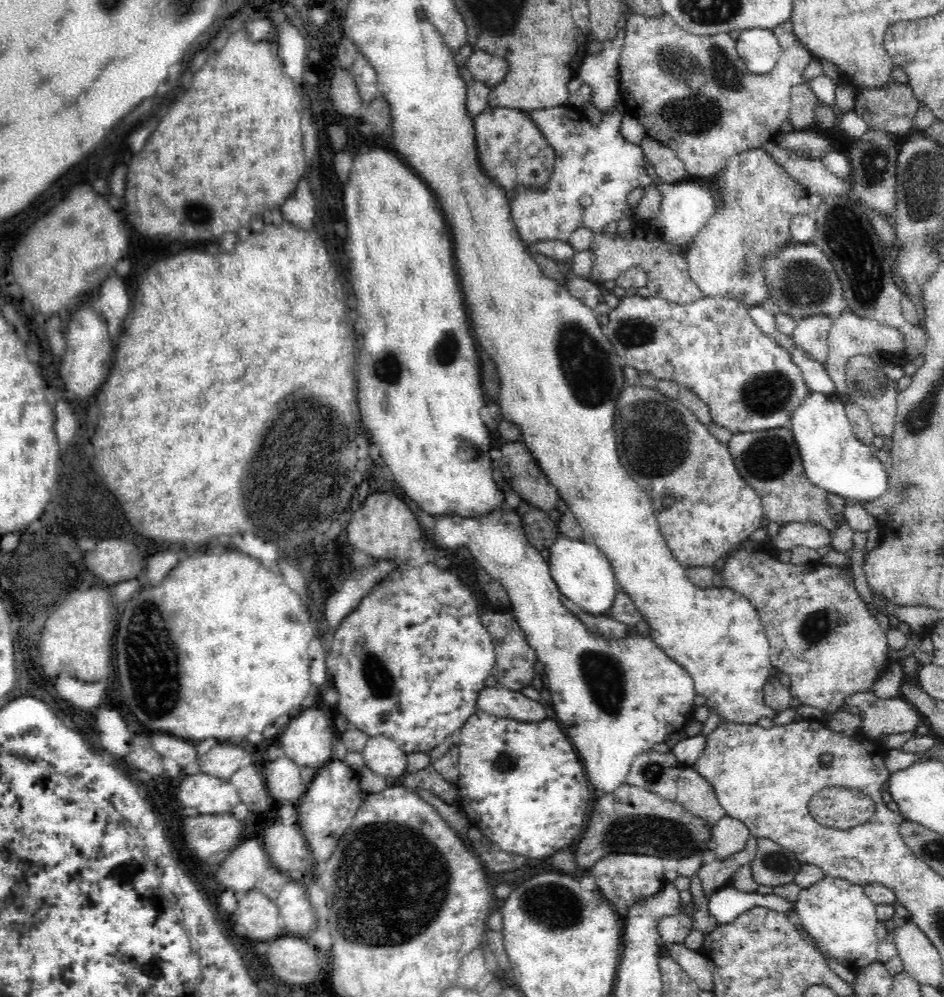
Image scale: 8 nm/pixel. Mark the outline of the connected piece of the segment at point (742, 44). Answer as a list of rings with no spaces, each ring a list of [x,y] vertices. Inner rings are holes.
[[[742,30],[736,40],[736,50],[750,74],[768,74],[776,68],[782,56],[780,42],[772,30]]]

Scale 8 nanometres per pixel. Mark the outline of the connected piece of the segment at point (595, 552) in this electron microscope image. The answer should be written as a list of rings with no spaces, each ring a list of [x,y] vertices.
[[[558,534],[556,542],[550,546],[548,564],[550,564],[556,586],[570,602],[574,602],[576,606],[584,608],[588,614],[594,614],[594,616],[608,614],[608,610],[614,604],[614,598],[618,594],[618,578],[614,574],[614,568],[608,562],[608,558],[600,552],[598,546]]]

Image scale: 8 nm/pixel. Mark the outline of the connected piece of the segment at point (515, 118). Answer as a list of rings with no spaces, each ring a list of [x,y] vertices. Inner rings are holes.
[[[486,106],[486,110],[474,118],[474,128],[480,168],[500,188],[504,188],[510,202],[518,184],[546,190],[546,184],[554,172],[556,154],[528,112],[524,114],[522,110]]]

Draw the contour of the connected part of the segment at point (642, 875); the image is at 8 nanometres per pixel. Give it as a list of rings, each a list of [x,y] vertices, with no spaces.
[[[608,854],[600,862],[596,862],[596,866],[590,868],[588,874],[596,876],[598,890],[622,918],[628,914],[628,908],[634,902],[650,900],[656,892],[662,890],[662,886],[668,884],[668,880],[664,878],[664,860],[646,854]]]

